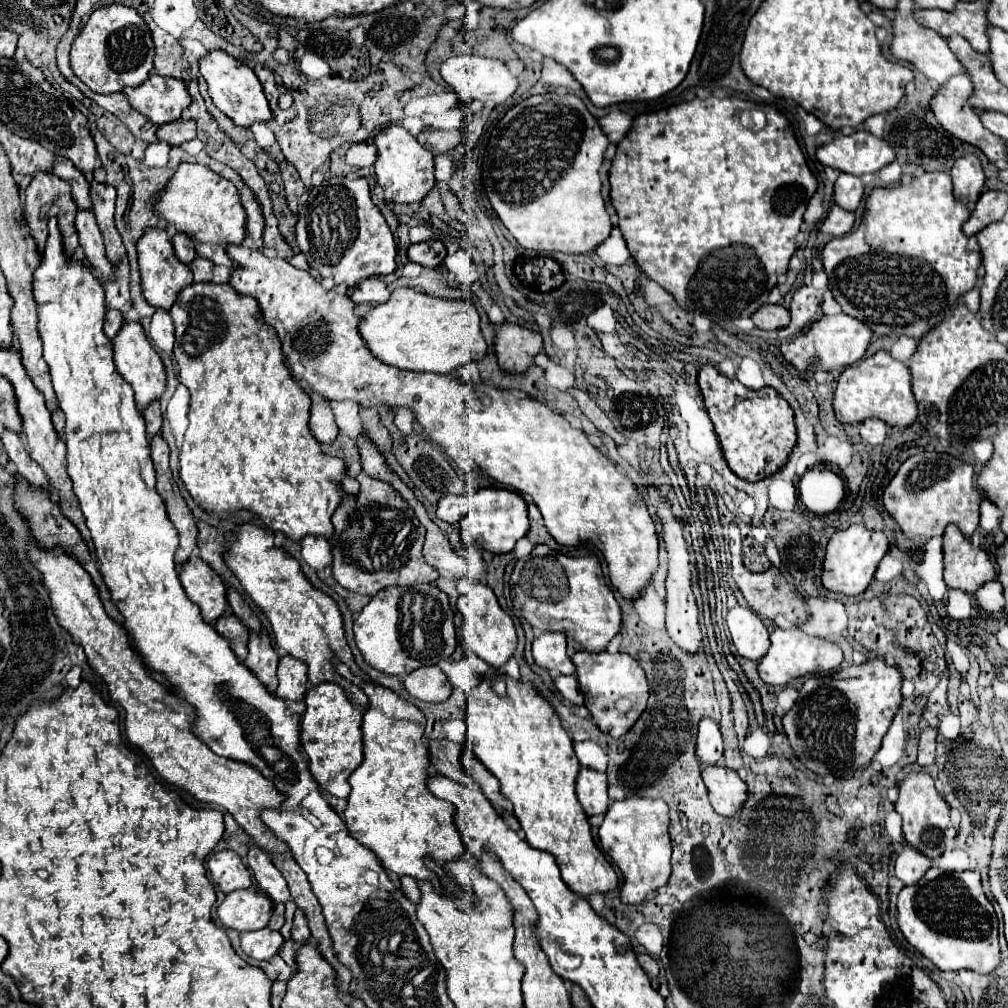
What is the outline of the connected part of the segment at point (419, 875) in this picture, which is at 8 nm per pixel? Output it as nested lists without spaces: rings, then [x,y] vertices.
[[[335,662],[335,668],[349,682],[359,686],[371,702],[361,724],[365,758],[349,778],[353,788],[345,810],[349,834],[359,844],[373,850],[381,864],[397,876],[411,876],[419,882],[429,880],[439,888],[439,880],[433,870],[427,870],[425,858],[431,858],[437,866],[445,866],[451,860],[462,859],[465,847],[455,826],[455,808],[449,802],[435,798],[427,788],[429,750],[427,744],[423,744],[425,716],[395,692],[353,676],[347,666]]]

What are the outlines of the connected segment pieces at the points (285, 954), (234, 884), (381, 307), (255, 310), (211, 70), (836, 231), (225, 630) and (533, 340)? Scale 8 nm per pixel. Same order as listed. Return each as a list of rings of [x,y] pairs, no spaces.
[[[285,940],[283,946],[281,946],[281,950],[279,950],[279,954],[295,970],[295,942],[293,940]]]
[[[221,850],[221,852],[213,854],[209,858],[207,866],[209,866],[213,882],[225,894],[251,886],[251,874],[249,874],[247,866],[239,858],[239,854],[233,850]]]
[[[395,288],[387,302],[377,304],[361,318],[359,334],[361,334],[361,338],[365,338],[367,348],[381,362],[401,368],[401,370],[413,370],[413,372],[449,374],[469,360],[475,360],[475,362],[483,360],[485,352],[487,352],[487,344],[479,330],[479,314],[470,301],[439,300],[439,298],[419,292],[415,288]]]
[[[191,284],[183,288],[179,302],[171,308],[171,316],[175,320],[175,362],[179,366],[179,382],[189,390],[189,428],[185,432],[185,440],[181,446],[181,478],[195,500],[199,508],[203,508],[209,514],[225,516],[225,514],[235,514],[241,510],[249,510],[261,522],[267,526],[269,532],[281,532],[293,542],[301,542],[305,536],[323,536],[331,538],[333,536],[333,524],[331,516],[335,508],[341,506],[345,496],[359,494],[359,482],[347,474],[345,462],[339,458],[331,458],[321,452],[321,444],[315,440],[315,436],[309,430],[309,408],[311,408],[311,398],[309,394],[293,380],[289,366],[283,362],[283,352],[281,352],[281,338],[277,336],[275,328],[269,326],[263,320],[263,314],[259,310],[259,304],[255,298],[241,296],[233,286],[229,284]]]
[[[209,50],[201,60],[199,60],[199,74],[207,82],[209,96],[213,98],[215,106],[225,112],[237,126],[249,128],[257,120],[271,120],[273,114],[269,110],[269,100],[263,94],[263,86],[255,72],[229,56],[225,50]]]
[[[833,206],[833,208],[827,212],[825,220],[821,222],[821,228],[819,228],[819,230],[821,230],[823,234],[829,234],[829,236],[843,236],[843,234],[851,232],[853,224],[855,224],[855,216],[853,216],[851,212],[843,210],[843,208],[839,208],[839,206]]]
[[[227,608],[223,612],[223,616],[215,622],[215,630],[229,640],[231,650],[237,654],[237,658],[241,662],[245,662],[247,658],[247,642],[249,642],[249,630],[245,624],[241,624],[241,620],[231,612],[231,608]]]
[[[505,322],[495,336],[495,354],[501,370],[505,372],[523,374],[541,352],[541,334],[525,330],[523,326]]]

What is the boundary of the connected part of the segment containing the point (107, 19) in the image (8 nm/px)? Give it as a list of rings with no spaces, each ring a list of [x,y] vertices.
[[[111,4],[97,8],[71,46],[71,70],[97,94],[121,92],[125,86],[139,86],[153,70],[155,46],[141,16],[127,6]]]

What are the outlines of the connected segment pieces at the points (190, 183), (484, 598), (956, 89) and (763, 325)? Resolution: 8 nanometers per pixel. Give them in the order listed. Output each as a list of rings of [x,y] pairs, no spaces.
[[[183,164],[165,184],[165,190],[155,198],[155,212],[167,224],[173,224],[177,232],[187,234],[201,258],[213,264],[235,268],[227,256],[227,244],[241,244],[245,238],[245,210],[237,188],[223,180],[219,174],[201,164]]]
[[[471,582],[471,590],[459,596],[456,608],[463,619],[459,637],[464,654],[475,652],[481,660],[485,660],[489,666],[499,670],[513,656],[517,648],[517,634],[511,616],[503,612],[493,590],[483,582]]]
[[[959,74],[959,76],[949,78],[945,84],[939,86],[939,92],[931,98],[931,102],[929,102],[931,112],[933,112],[933,116],[939,120],[939,124],[941,124],[947,132],[951,132],[955,138],[959,138],[959,140],[963,140],[963,142],[967,142],[967,144],[977,146],[991,162],[1005,160],[1005,158],[1007,158],[1007,146],[1005,146],[995,134],[991,134],[989,130],[985,130],[983,124],[979,122],[977,112],[975,112],[971,106],[967,106],[967,98],[971,96],[971,90],[973,90],[973,86],[971,86],[969,76]]]
[[[765,304],[751,316],[751,320],[761,330],[779,330],[789,324],[789,310],[781,304]]]

